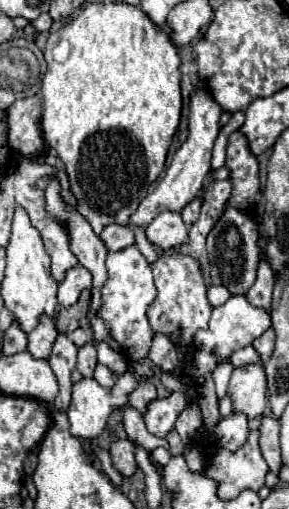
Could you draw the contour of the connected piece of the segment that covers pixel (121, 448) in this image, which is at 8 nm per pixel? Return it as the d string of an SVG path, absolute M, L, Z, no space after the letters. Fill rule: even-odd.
M117 439L117 441L113 441L111 447L109 447L109 453L111 453L115 469L121 475L127 475L127 477L133 475L137 463L135 463L135 445L129 439Z

